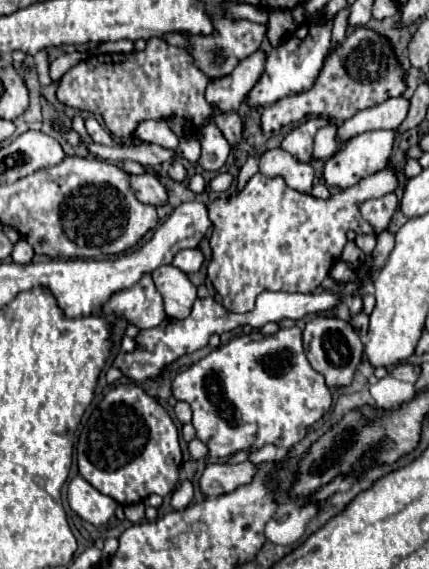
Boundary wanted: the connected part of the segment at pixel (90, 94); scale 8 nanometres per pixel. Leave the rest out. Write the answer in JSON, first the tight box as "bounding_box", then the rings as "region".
{"bounding_box":[57,37,211,137],"region":[[[151,37],[147,49],[141,53],[91,55],[77,63],[61,77],[57,97],[73,109],[91,111],[95,115],[101,113],[105,127],[115,137],[131,137],[137,123],[143,119],[181,115],[195,129],[205,125],[211,113],[211,105],[205,101],[205,87],[209,81],[211,79],[193,65],[193,59],[185,49]]]}

